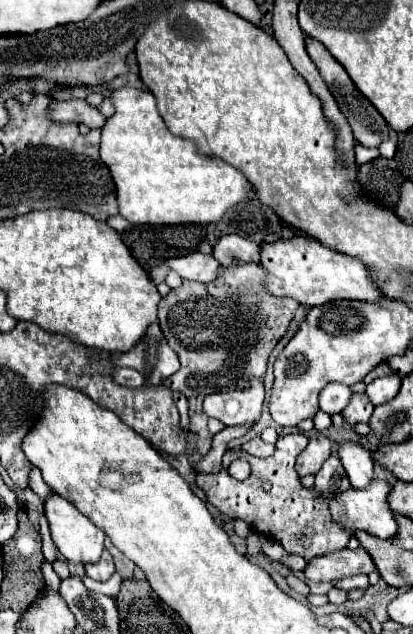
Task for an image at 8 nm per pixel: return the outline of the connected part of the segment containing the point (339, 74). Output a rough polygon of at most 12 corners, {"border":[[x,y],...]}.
{"border":[[322,42],[306,50],[354,138],[376,148],[388,124]]}

